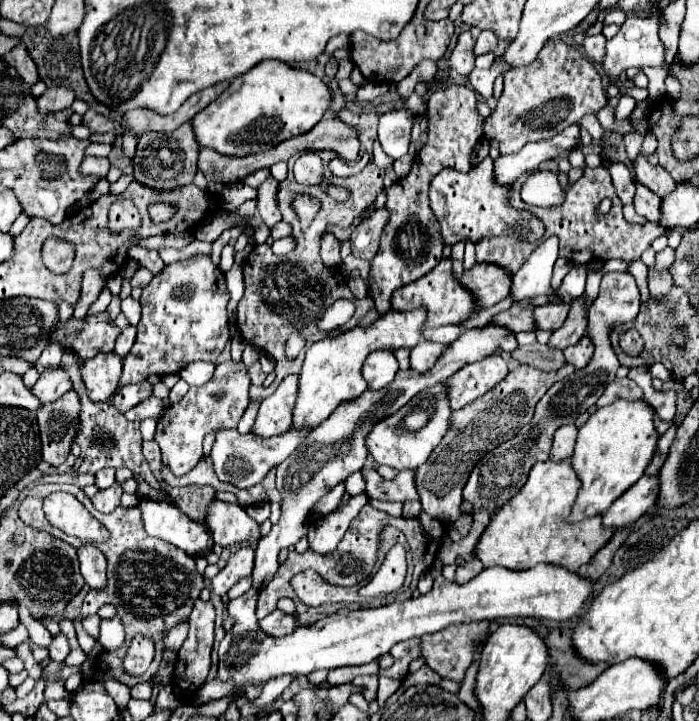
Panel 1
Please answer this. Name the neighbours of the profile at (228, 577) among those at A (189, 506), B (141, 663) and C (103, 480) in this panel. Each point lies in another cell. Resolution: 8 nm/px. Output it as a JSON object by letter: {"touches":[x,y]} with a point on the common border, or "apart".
{"A":"apart","B":"apart","C":"apart"}

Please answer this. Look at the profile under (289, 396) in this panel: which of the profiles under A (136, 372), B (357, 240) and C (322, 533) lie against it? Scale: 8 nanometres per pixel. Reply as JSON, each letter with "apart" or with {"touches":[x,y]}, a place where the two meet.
{"A":"apart","B":"apart","C":"apart"}

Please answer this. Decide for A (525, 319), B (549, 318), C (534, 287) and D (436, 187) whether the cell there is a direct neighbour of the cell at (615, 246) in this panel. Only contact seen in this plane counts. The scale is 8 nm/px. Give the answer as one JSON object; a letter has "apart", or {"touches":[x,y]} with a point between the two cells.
{"A":"apart","B":"apart","C":{"touches":[556,240]},"D":{"touches":[543,225]}}

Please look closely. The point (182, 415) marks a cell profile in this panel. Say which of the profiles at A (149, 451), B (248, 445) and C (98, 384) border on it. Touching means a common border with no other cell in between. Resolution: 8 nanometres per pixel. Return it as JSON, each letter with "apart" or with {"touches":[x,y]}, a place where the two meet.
{"A":{"touches":[159,449]},"B":{"touches":[224,427]},"C":"apart"}

